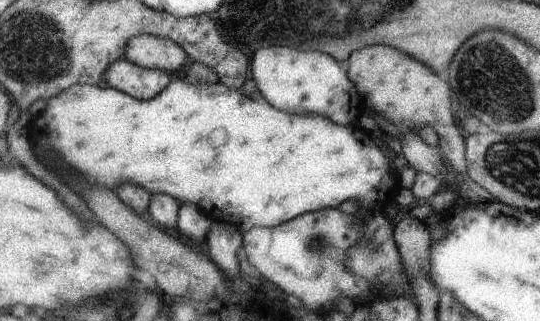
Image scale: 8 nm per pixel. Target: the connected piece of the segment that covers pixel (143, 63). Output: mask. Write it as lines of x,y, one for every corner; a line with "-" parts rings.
136,35
126,47
126,60
146,69
174,72
185,63
185,50
168,38

